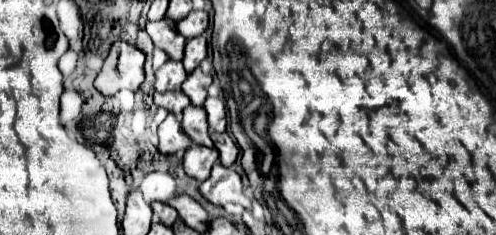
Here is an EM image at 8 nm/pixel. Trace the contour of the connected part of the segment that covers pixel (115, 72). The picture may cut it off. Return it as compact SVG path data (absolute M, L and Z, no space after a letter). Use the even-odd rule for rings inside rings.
M114 42L104 62L102 78L104 86L110 86L110 90L100 90L106 96L122 88L136 92L144 82L144 54L128 42Z

